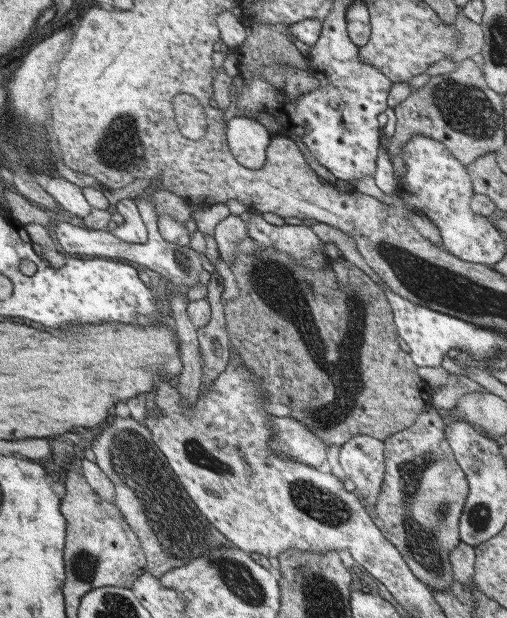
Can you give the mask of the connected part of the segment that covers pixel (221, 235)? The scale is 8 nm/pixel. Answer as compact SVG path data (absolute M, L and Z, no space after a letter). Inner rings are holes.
M230 215L215 230L215 240L222 259L230 265L238 258L239 243L248 237L246 221L241 217Z

